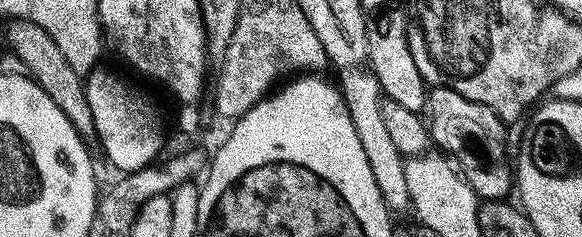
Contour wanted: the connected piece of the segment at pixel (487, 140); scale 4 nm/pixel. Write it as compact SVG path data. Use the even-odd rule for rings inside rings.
M437 85L429 91L429 102L427 104L427 111L428 114L433 114L433 120L428 120L428 130L431 132L432 142L436 144L438 147L441 146L443 150L442 152L448 153L456 162L459 164L460 170L463 172L465 179L468 180L471 189L473 189L477 197L481 201L505 201L510 198L511 192L514 190L515 187L515 175L514 172L511 170L511 163L509 167L509 155L505 152L505 127L507 127L506 120L501 119L499 116L494 113L494 111L489 108L487 105L483 105L479 101L471 101L467 97L463 97L463 93L459 93L455 89L451 87L447 87L444 85Z

